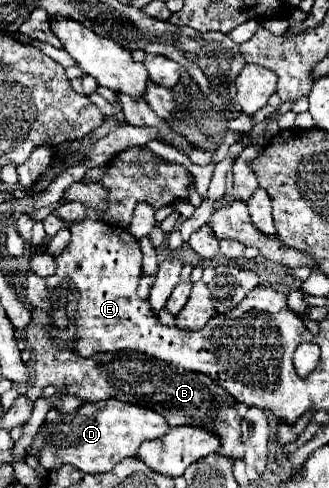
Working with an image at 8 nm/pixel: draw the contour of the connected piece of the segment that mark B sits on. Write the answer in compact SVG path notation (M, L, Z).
M33 306L31 308L31 324L27 328L27 342L33 354L33 382L25 396L29 400L37 400L45 386L55 386L59 394L73 394L85 402L97 402L105 398L117 398L123 402L135 402L147 408L157 410L167 418L171 426L177 424L195 424L203 426L221 436L223 446L219 454L241 458L241 416L235 410L235 398L219 388L211 378L197 372L181 370L177 372L167 362L159 360L113 360L113 354L95 354L95 358L79 358L71 344L75 340L75 328L69 326L63 332L51 330L47 324L47 314Z

